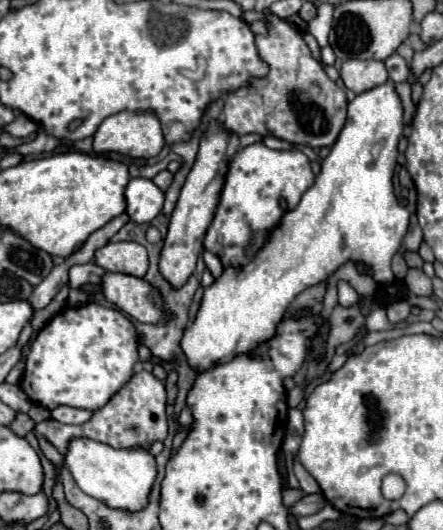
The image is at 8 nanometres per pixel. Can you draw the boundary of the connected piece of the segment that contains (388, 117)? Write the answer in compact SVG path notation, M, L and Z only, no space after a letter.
M393 81L359 93L349 103L347 123L339 139L331 147L329 155L323 159L321 173L317 175L315 183L305 191L299 205L287 211L281 217L279 225L271 229L267 241L255 253L253 261L243 267L225 267L221 277L217 277L213 285L205 287L195 321L187 325L181 339L181 351L195 373L203 373L217 365L223 365L235 355L247 353L259 343L271 339L275 333L275 325L281 321L291 301L307 287L327 281L347 261L371 267L379 285L391 285L395 281L391 271L391 259L397 253L401 239L409 227L409 211L397 203L391 183L401 133L403 107L393 89Z

